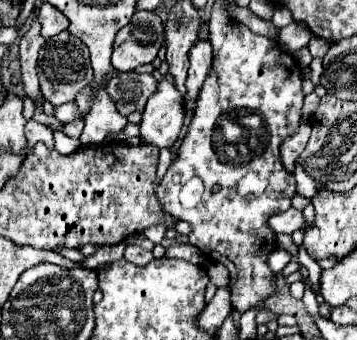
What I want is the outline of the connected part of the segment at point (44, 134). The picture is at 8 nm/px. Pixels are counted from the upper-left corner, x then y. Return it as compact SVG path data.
M33 118L25 124L25 136L27 136L27 146L29 148L37 142L45 142L49 148L53 146L53 130L47 128L45 124L39 124Z

